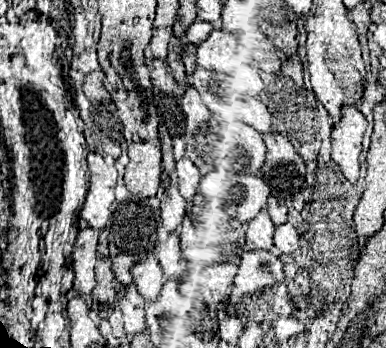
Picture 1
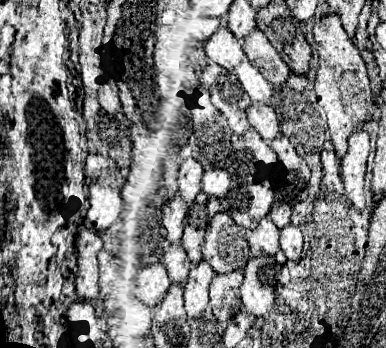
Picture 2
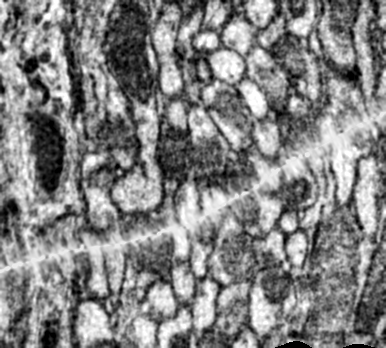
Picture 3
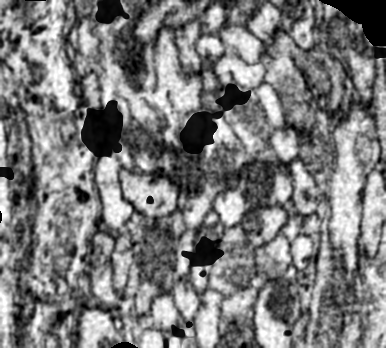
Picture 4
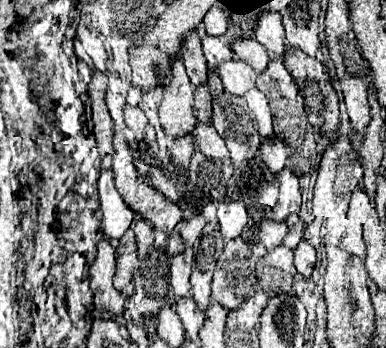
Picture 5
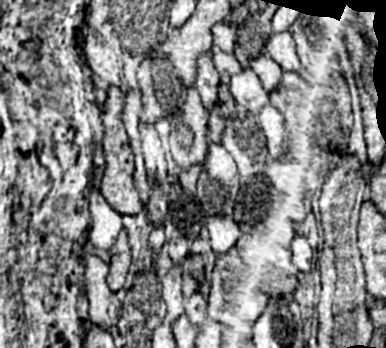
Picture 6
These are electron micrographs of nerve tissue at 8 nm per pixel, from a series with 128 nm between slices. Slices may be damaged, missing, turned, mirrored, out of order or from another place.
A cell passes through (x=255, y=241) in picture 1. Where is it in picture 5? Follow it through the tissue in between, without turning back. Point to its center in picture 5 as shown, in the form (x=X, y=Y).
(x=276, y=270)

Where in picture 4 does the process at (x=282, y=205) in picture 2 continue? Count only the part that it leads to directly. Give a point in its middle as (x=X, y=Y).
(x=292, y=228)

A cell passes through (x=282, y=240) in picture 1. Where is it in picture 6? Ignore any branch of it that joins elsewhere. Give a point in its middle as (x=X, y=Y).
(x=303, y=254)

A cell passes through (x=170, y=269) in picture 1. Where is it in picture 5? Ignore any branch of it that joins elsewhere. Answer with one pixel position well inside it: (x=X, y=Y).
(x=189, y=312)

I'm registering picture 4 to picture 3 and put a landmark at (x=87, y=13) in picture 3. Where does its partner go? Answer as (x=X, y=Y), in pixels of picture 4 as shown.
(x=85, y=13)

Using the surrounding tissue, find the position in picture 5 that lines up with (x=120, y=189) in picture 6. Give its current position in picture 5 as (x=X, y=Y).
(x=130, y=184)

